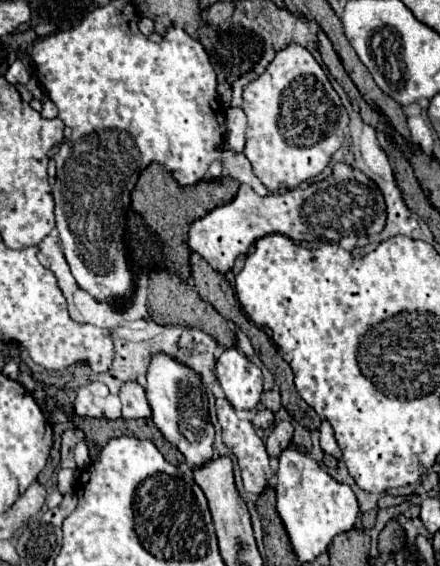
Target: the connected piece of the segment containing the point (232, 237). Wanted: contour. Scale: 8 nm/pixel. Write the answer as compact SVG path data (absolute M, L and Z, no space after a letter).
M334 163L334 169L326 179L308 185L306 189L292 189L282 195L260 197L250 185L240 185L230 203L208 211L190 225L188 245L192 251L202 255L214 271L228 273L236 257L244 255L256 239L270 233L280 233L294 241L340 241L348 235L376 235L384 225L386 203L376 183L346 163Z

